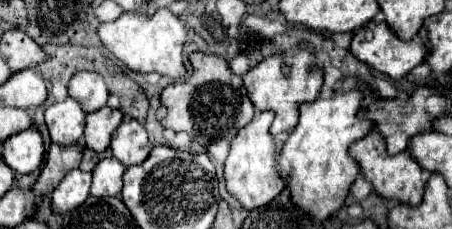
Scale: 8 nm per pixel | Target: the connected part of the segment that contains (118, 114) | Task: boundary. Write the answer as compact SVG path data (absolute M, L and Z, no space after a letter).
M103 106L91 114L87 114L85 124L85 142L89 150L103 152L109 148L113 130L123 122L123 112L117 108Z

